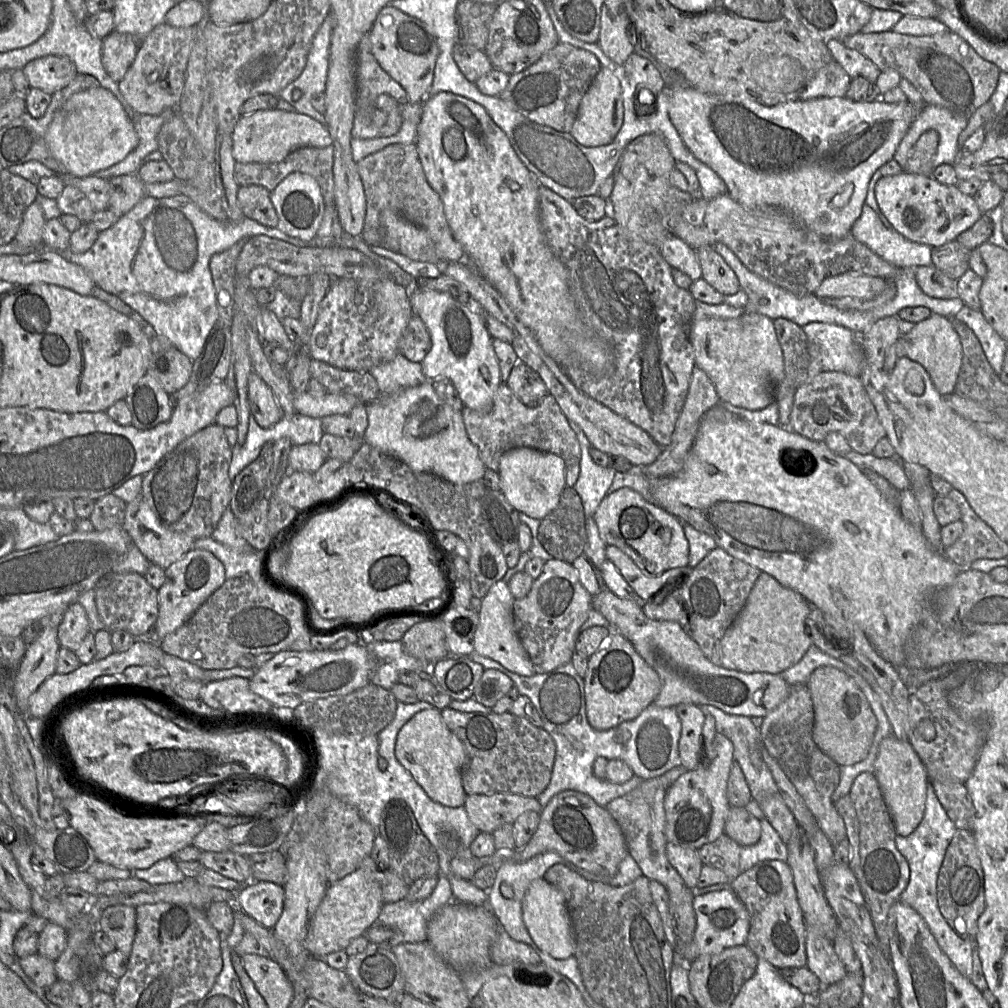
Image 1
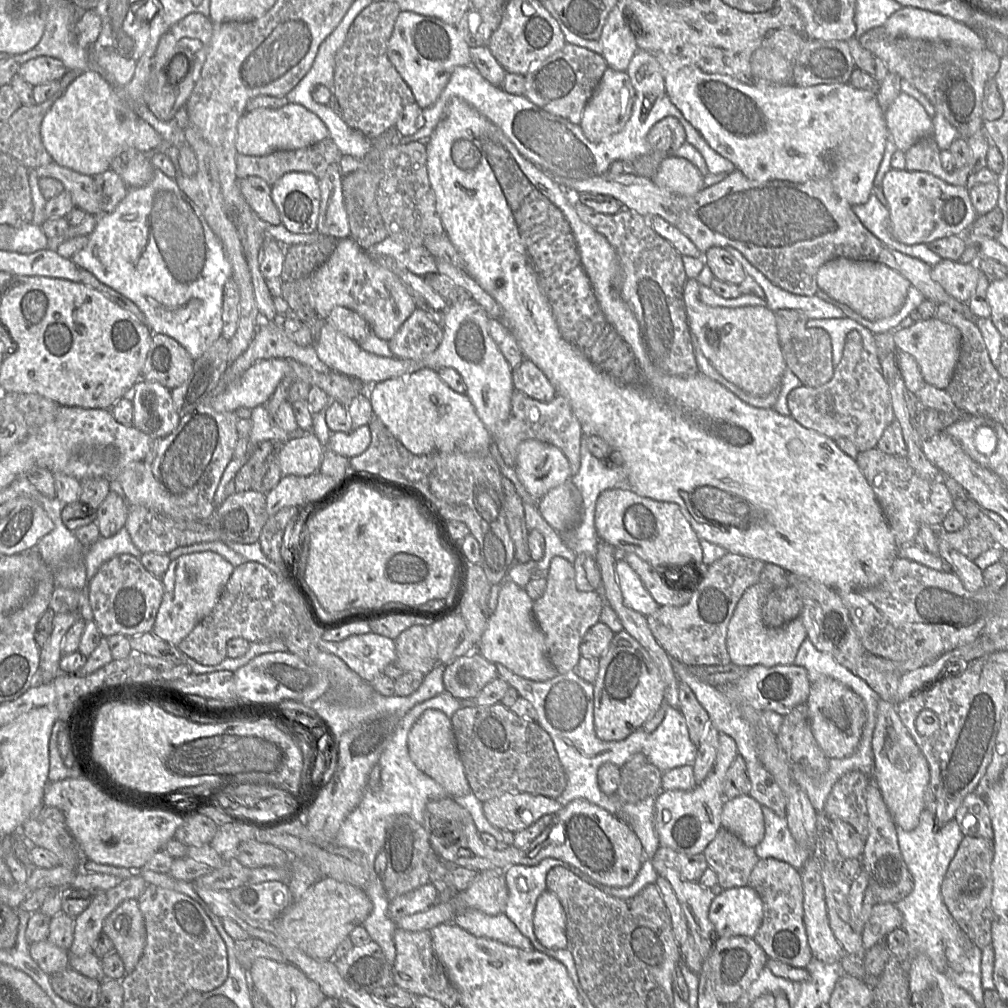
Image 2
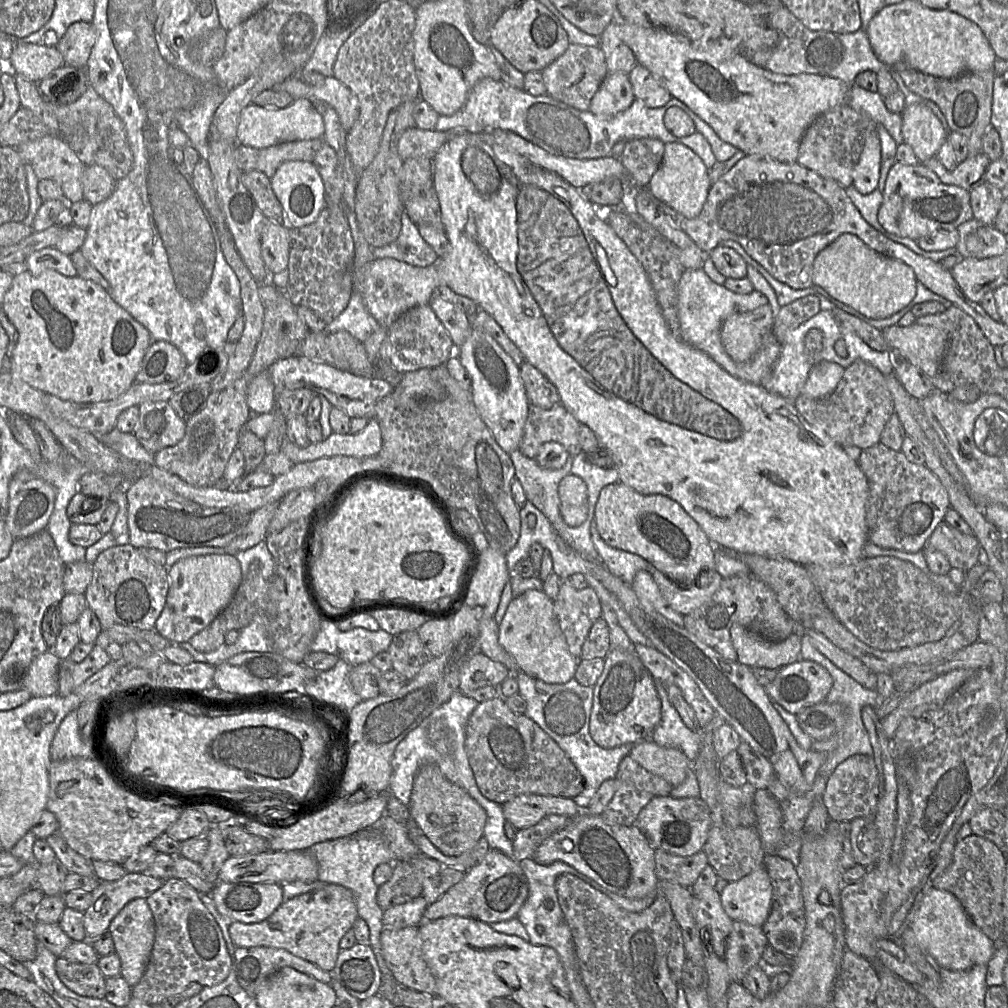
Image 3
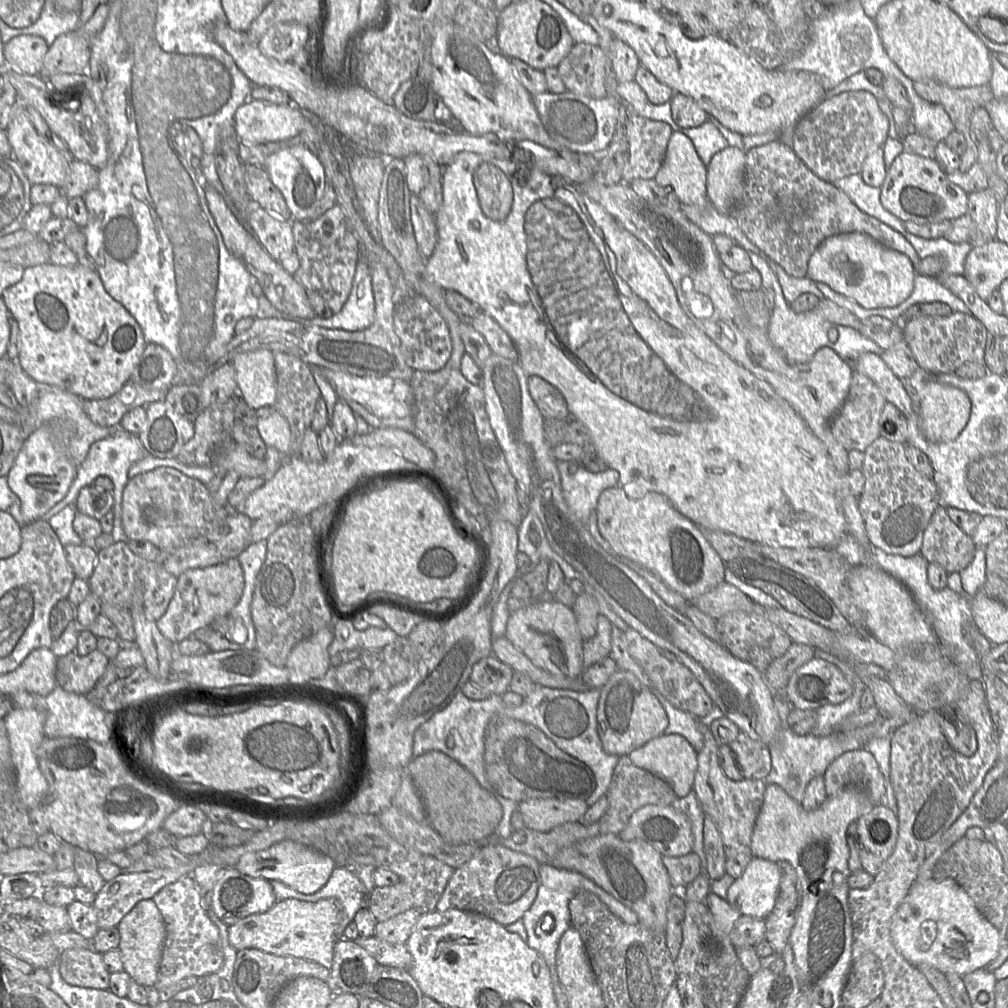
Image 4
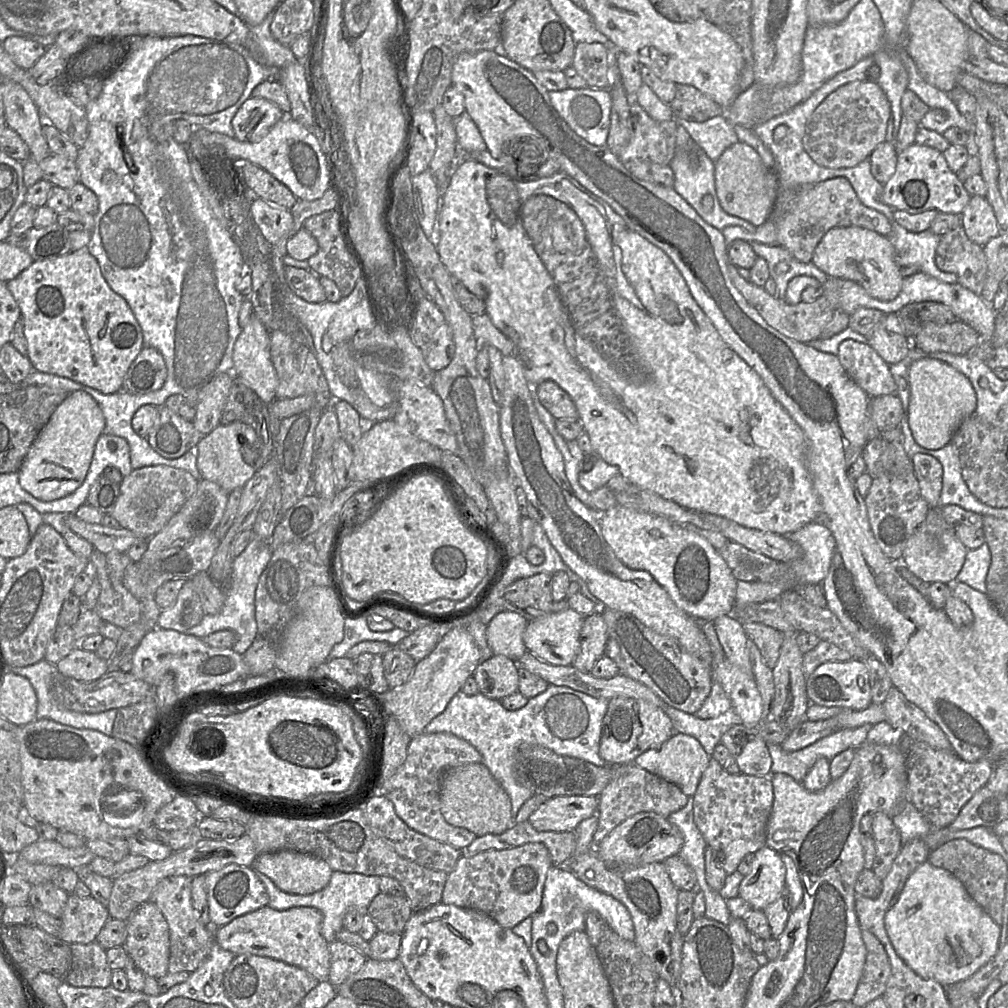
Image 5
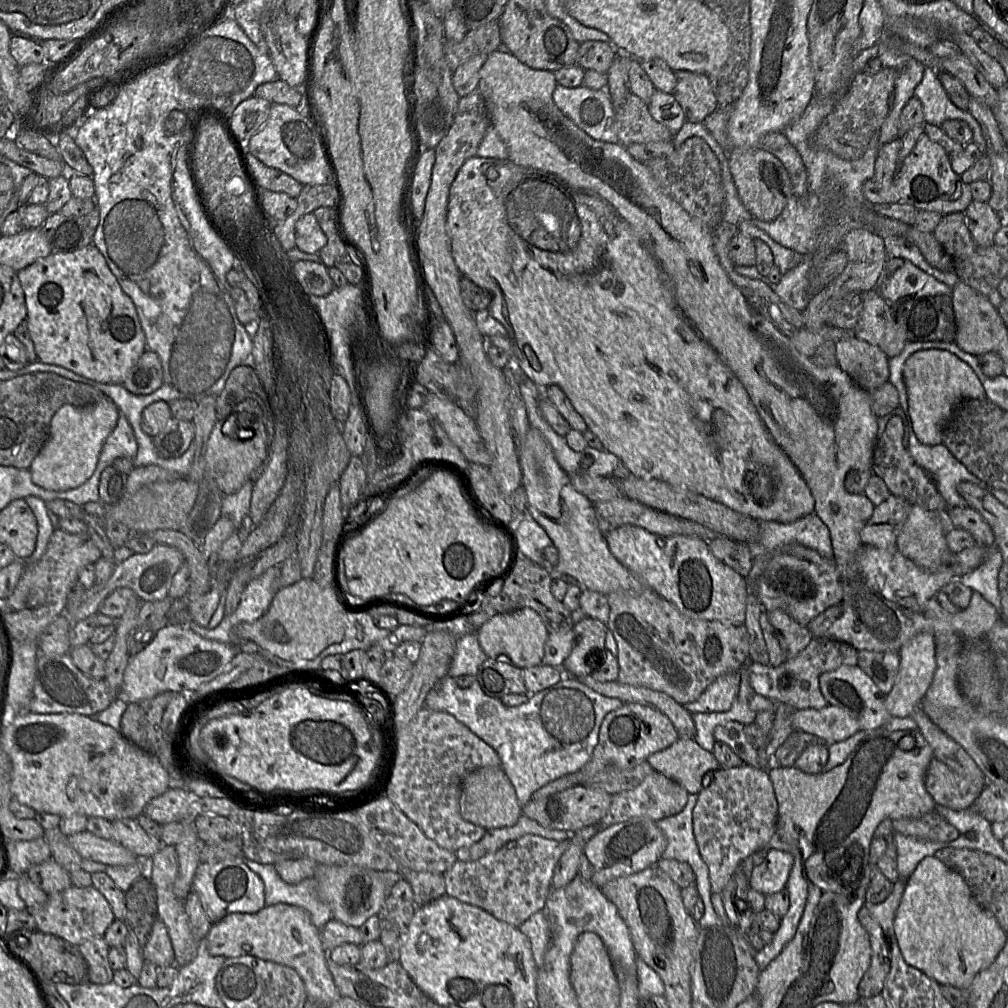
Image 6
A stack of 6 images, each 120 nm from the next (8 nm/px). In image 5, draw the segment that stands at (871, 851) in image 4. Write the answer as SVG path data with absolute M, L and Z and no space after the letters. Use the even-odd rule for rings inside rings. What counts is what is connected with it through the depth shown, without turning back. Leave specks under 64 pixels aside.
M882 812L868 815L873 815L872 832L876 846L871 870L883 880L902 847L901 836L893 822L893 816Z

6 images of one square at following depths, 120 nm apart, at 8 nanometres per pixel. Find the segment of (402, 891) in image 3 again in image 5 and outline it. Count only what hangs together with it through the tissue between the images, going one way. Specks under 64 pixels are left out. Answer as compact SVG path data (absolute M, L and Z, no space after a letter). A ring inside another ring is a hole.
M383 892L374 897L367 913L371 916L378 931L400 934L404 932L408 920L413 915L406 896L395 896Z

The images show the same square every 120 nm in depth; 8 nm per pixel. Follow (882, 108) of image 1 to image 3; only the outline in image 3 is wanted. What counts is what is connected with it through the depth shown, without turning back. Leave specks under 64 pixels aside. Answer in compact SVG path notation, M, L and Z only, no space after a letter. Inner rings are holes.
M618 14L615 15L613 20L616 21L619 25L621 38L624 43L633 51L637 63L648 69L652 76L669 91L672 97L675 97L676 99L683 102L693 113L698 115L702 120L710 125L724 142L733 145L738 150L744 152L745 155L756 154L770 157L780 162L797 162L800 143L807 128L819 115L846 102L848 99L848 91L851 84L847 84L838 78L834 78L829 75L806 73L798 75L777 74L765 67L761 67L753 63L741 54L736 54L728 59L716 59L713 55L692 46L684 35L676 35L673 31L665 27L651 27L631 24L622 20ZM874 131L866 138L861 155L853 168L852 185L861 194L869 194L877 188L881 164L881 143L878 132Z

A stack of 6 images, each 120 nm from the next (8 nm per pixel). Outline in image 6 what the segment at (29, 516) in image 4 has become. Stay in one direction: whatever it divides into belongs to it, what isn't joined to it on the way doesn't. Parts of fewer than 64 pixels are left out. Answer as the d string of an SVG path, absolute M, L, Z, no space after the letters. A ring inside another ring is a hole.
M108 397L83 407L63 405L54 414L49 437L29 467L32 482L52 491L67 491L81 486L94 473L103 445L119 417L119 409Z

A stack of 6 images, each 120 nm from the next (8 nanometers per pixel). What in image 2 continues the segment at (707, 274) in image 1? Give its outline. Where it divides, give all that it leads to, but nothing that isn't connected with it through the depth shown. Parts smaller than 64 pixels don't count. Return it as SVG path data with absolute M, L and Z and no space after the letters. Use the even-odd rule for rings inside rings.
M712 247L703 254L703 258L714 278L735 285L740 285L744 281L744 269L726 248Z

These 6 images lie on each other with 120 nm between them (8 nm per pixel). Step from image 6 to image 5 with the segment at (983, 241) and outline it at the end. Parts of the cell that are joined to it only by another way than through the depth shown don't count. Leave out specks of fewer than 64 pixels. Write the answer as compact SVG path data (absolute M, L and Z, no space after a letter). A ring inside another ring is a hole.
M971 196L961 222L968 238L981 246L1001 233L993 208L984 196Z

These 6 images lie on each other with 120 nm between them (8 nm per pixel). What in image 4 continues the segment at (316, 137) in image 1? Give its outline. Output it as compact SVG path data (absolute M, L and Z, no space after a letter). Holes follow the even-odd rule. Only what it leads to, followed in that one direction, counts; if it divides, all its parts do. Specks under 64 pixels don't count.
M248 99L236 111L235 129L243 143L267 143L297 136L306 117L292 100L286 105Z

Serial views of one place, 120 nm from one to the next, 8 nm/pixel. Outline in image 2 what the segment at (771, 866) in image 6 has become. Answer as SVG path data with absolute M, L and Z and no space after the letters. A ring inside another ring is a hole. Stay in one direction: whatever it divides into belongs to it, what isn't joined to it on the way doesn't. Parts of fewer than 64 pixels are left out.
M748 885L725 889L712 900L708 918L713 924L716 938L753 938L763 919L762 900Z

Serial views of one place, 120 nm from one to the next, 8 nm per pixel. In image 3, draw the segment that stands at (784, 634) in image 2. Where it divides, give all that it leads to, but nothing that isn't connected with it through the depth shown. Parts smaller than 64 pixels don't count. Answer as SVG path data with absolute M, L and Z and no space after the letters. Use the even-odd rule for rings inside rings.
M733 624L730 636L737 661L750 668L779 670L800 659L802 634L798 630L782 642L771 642L739 624Z

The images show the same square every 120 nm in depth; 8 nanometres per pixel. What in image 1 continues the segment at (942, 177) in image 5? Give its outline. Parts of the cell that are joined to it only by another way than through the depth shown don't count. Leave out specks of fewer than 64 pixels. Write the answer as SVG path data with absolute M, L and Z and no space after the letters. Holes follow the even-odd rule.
M901 172L882 176L875 185L878 206L889 225L912 242L930 247L954 241L980 219L982 212L972 196L962 193L957 185L944 185L932 176Z

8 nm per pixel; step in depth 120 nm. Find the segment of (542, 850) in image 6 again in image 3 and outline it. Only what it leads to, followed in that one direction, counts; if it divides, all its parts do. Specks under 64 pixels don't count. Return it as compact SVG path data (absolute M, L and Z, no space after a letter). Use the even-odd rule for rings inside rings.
M491 849L486 856L465 872L460 882L427 906L423 921L449 916L467 917L487 924L516 918L528 897L528 881L517 860Z

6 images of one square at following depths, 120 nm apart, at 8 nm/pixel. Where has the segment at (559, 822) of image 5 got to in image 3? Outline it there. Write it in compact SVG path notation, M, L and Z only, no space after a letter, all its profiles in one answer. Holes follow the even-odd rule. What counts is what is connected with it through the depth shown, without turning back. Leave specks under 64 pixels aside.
M524 794L512 798L502 805L506 821L517 830L531 827L549 815L576 817L581 810L570 798Z

